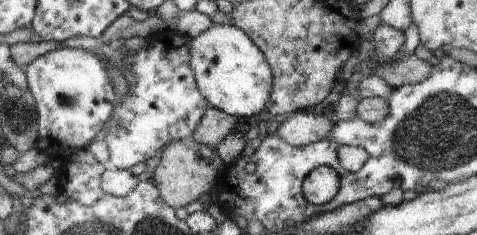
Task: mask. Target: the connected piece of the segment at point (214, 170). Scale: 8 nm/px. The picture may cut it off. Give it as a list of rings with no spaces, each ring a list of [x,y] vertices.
[[[192,139],[177,140],[163,148],[159,165],[154,168],[153,183],[159,189],[161,200],[172,209],[187,206],[214,189],[223,169],[223,162],[215,147],[199,144]]]

